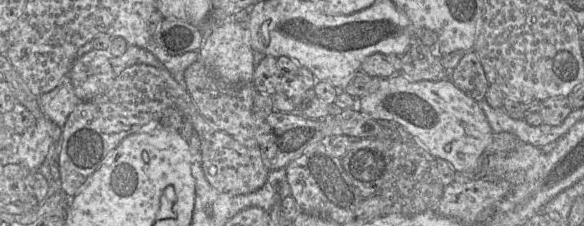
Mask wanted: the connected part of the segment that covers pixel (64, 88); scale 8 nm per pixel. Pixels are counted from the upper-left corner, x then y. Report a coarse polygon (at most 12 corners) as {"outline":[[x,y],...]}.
{"outline":[[69,75],[37,98],[45,116],[59,127],[81,102]]}

